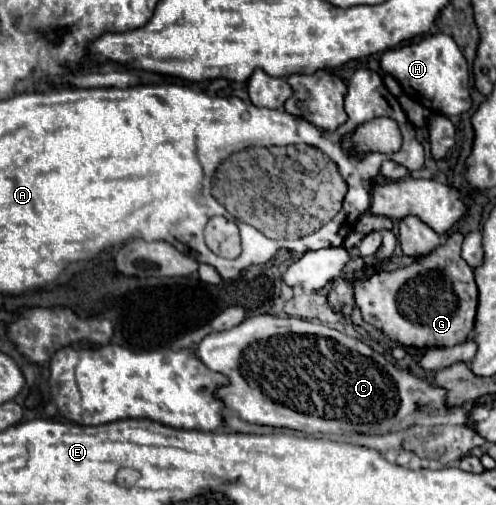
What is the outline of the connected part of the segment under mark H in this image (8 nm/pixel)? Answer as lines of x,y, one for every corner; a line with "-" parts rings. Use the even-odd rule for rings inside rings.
434,34
420,40
418,44
406,44
382,54
380,66
384,72
392,74
404,92
428,110
444,116
456,116
470,108
472,100
468,94
468,64
460,48
448,34

